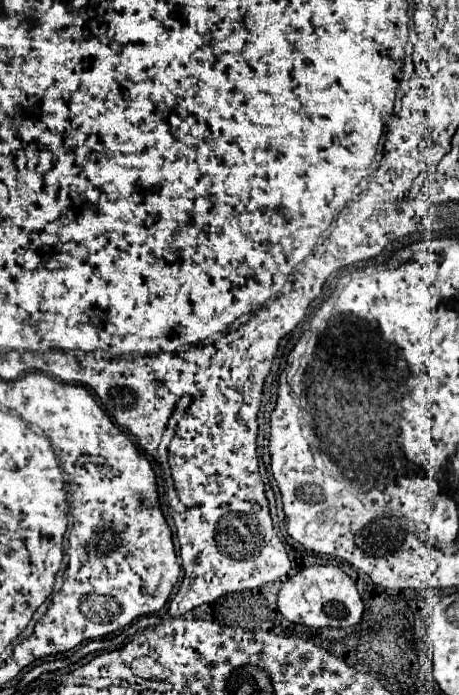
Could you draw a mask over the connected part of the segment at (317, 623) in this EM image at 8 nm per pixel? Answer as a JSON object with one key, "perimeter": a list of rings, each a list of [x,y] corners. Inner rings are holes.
{"perimeter":[[[310,565],[290,577],[278,593],[278,611],[292,623],[310,627],[352,627],[360,621],[364,605],[356,583],[334,565]]]}

